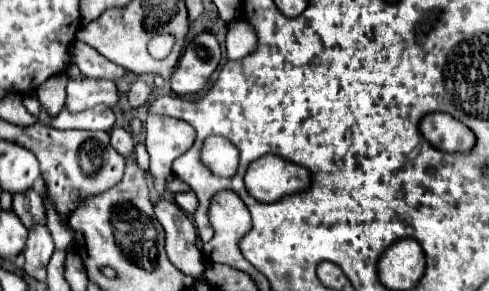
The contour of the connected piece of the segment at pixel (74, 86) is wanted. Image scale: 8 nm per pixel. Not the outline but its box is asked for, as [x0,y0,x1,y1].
[65,79,119,113]

